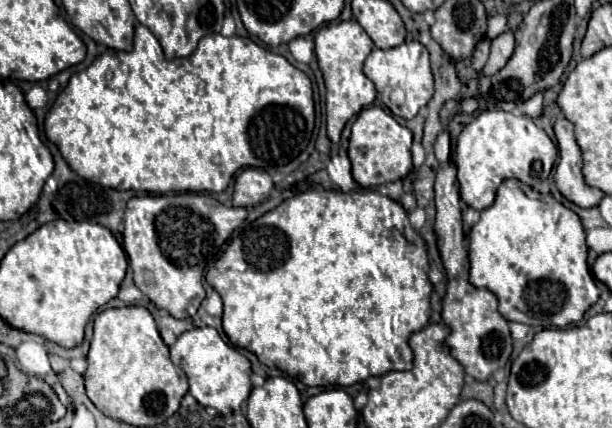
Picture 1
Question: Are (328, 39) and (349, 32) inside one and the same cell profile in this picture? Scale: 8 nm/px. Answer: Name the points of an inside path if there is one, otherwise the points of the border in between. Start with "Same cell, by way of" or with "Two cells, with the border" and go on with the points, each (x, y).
Same cell, by way of (341, 41)

